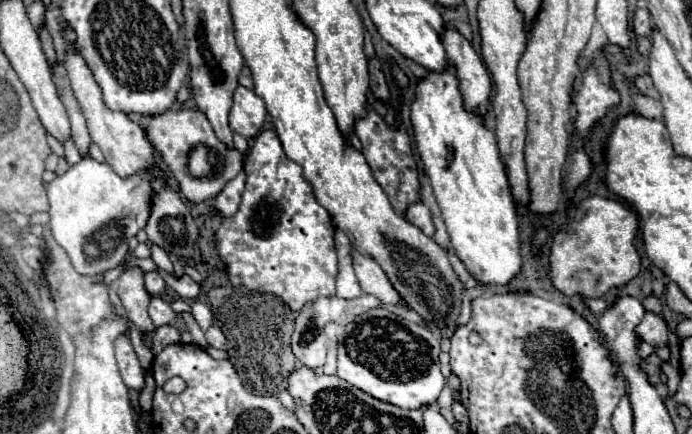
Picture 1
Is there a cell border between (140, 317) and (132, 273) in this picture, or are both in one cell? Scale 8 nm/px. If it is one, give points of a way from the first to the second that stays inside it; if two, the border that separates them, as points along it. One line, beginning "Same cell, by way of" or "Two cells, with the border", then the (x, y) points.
Same cell, by way of (131, 295)

